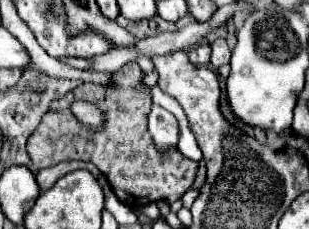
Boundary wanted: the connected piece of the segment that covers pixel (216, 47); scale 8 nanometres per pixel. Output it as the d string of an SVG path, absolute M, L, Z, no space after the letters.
M217 39L215 43L211 43L213 47L213 55L211 55L211 63L215 69L219 69L221 65L227 65L229 63L229 57L231 57L231 49L227 45L225 39Z

